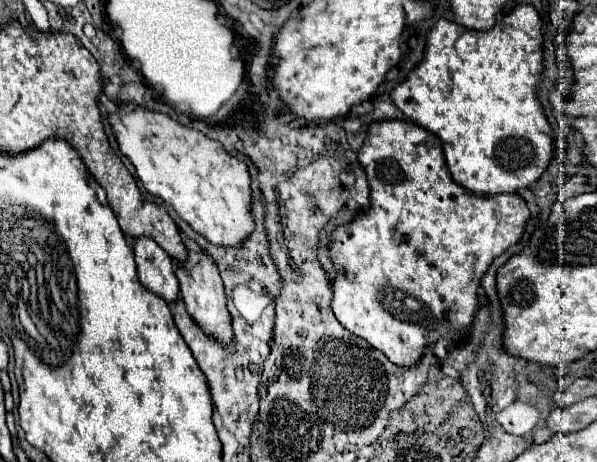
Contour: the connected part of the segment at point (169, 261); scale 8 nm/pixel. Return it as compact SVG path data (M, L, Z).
M135 238L133 250L141 284L159 294L165 302L175 302L179 296L179 282L175 278L173 258L153 238Z

